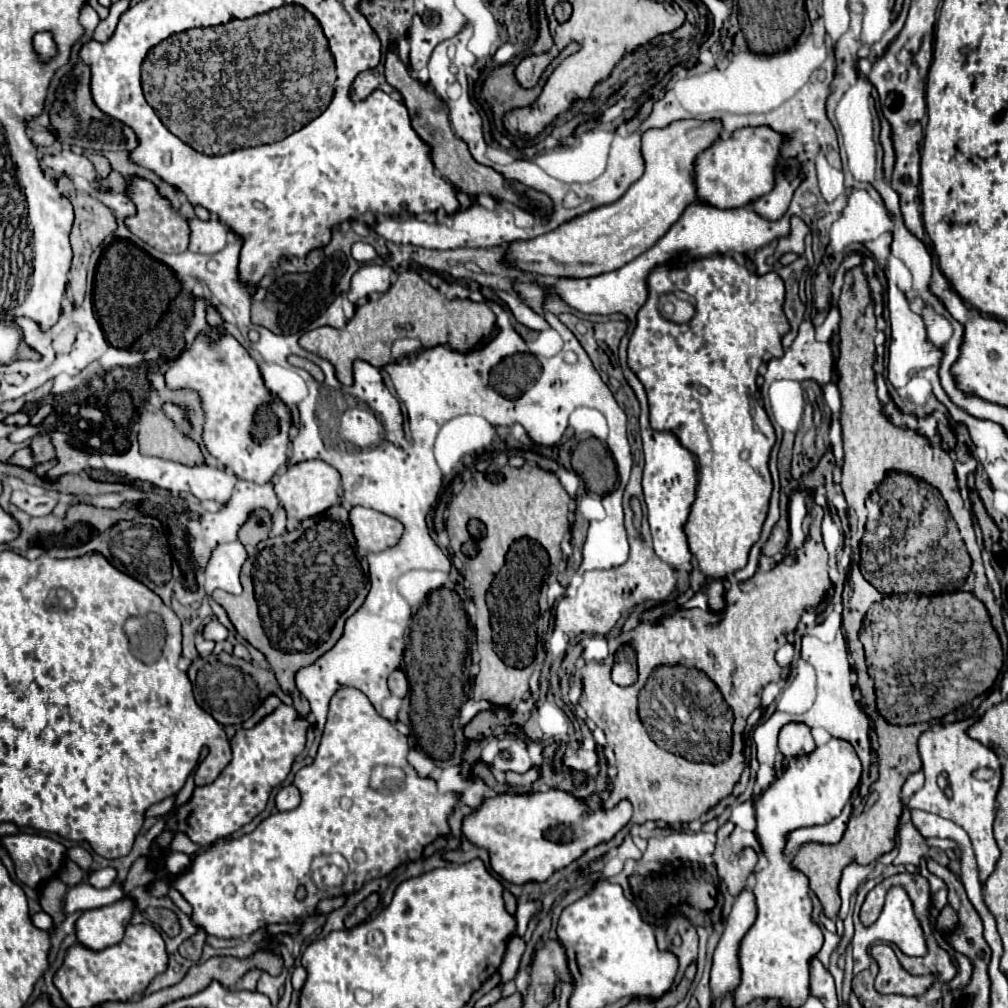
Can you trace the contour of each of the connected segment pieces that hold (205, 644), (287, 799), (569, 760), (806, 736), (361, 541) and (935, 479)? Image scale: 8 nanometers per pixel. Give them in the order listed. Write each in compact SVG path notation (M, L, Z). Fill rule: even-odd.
M200 634L195 635L195 646L201 658L207 659L213 652L215 643L205 640Z
M291 784L291 786L283 786L275 798L277 802L277 808L279 810L293 810L299 806L301 798L299 798L299 790Z
M580 747L569 757L564 757L563 764L573 771L586 772L598 764L595 751L587 751Z
M789 722L779 732L779 750L783 754L783 766L785 762L789 762L789 758L807 754L809 750L813 750L813 746L815 742L811 736L811 728L801 722Z
M355 506L349 512L349 520L353 524L357 553L379 554L387 548L393 548L405 530L399 520L363 506Z
M855 266L845 272L845 284L841 288L839 298L839 360L837 360L837 372L839 380L837 386L841 390L841 404L843 404L843 480L841 488L845 492L847 504L865 504L865 498L869 492L875 490L877 484L881 484L887 470L901 470L909 472L915 478L923 478L925 482L933 484L945 498L949 512L953 514L959 530L973 530L971 514L963 508L963 498L957 488L955 468L953 460L947 450L935 448L931 440L917 430L911 430L907 426L895 426L891 418L885 416L883 406L877 398L877 386L875 386L875 314L873 314L873 300L867 284L867 276L861 266Z

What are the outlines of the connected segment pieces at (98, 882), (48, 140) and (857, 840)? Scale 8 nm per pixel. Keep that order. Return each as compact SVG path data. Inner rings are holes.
M101 868L101 870L91 872L91 876L89 876L87 882L89 882L93 888L107 888L107 886L113 884L115 876L117 876L115 868Z
M43 128L43 130L37 130L37 132L31 132L31 140L39 146L51 146L55 142L55 134L49 132L47 128Z
M849 648L851 660L855 664L857 670L857 686L861 690L861 708L865 710L865 714L873 720L875 724L875 732L879 736L879 780L875 784L871 784L869 794L863 798L863 802L853 808L847 830L843 834L843 838L837 844L825 846L825 844L805 844L799 848L799 852L793 858L793 868L797 868L799 872L803 872L809 880L809 888L817 894L819 902L823 904L823 914L827 918L835 918L837 910L841 906L839 896L837 896L837 882L841 876L841 870L847 864L871 864L875 862L875 858L879 858L881 854L889 852L893 848L893 836L895 836L895 828L897 822L901 818L901 786L905 782L905 778L917 770L921 770L921 758L917 752L917 738L921 732L925 732L930 727L929 723L923 722L911 724L911 726L893 726L889 724L875 708L875 690L873 690L873 680L867 674L867 664L865 664L864 648Z

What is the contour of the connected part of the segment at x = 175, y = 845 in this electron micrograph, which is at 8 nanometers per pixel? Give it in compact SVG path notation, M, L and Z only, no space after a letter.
M177 834L175 838L173 838L173 842L171 842L171 850L173 852L183 852L183 854L193 854L193 852L197 852L201 846L199 844L195 844L195 842L191 842L185 834Z

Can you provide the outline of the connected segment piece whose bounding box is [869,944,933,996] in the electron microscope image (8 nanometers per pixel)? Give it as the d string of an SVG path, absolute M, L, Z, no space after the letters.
M875 944L869 950L871 958L879 966L877 978L875 978L875 990L881 994L905 994L905 996L919 996L923 994L931 982L933 976L913 976L903 970L903 966L897 962L897 956L887 944Z

